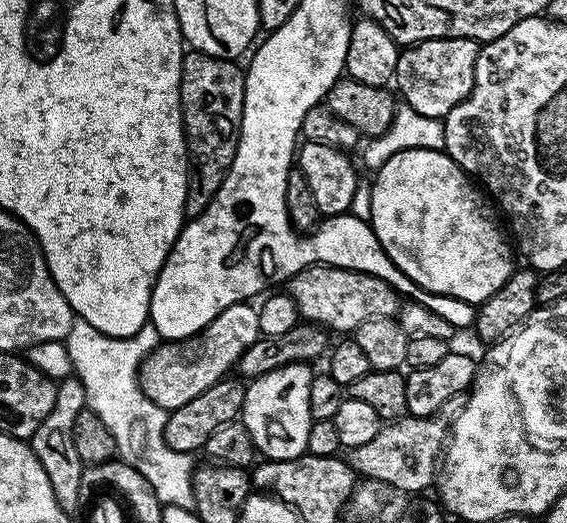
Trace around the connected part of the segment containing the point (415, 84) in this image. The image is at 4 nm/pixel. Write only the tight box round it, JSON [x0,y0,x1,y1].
[393,37,479,119]

